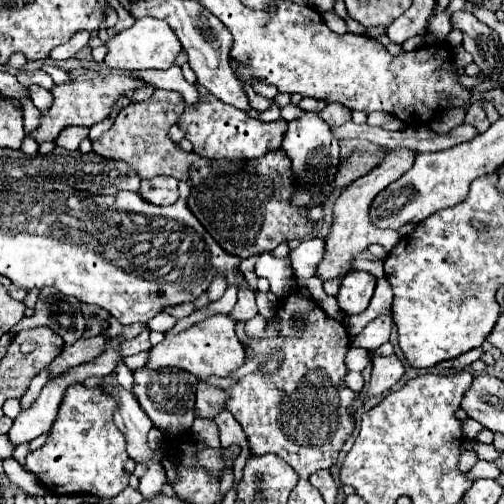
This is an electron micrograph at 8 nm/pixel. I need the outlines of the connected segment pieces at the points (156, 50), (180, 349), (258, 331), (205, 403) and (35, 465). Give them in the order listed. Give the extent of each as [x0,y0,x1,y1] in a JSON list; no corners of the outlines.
[[105,17,181,69],[149,315,245,379],[245,314,267,337],[197,381,225,419],[25,383,129,497]]

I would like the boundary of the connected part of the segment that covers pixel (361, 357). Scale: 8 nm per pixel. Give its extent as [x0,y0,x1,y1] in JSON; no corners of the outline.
[345,347,369,371]

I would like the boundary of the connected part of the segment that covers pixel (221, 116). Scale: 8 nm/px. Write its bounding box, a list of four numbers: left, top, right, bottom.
[177,93,287,163]

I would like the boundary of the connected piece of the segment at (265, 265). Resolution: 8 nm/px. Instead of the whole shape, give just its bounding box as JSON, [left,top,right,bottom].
[255,253,295,297]

